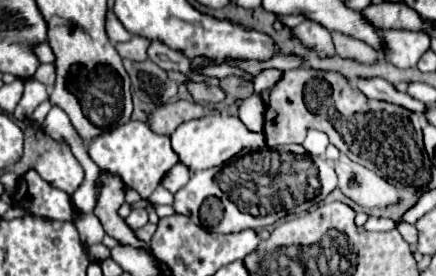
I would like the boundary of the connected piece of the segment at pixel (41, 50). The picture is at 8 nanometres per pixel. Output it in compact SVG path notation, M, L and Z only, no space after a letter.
M46 42L36 44L36 46L30 46L30 50L38 56L40 62L54 62L54 54L52 54L52 50L50 50L50 46Z

